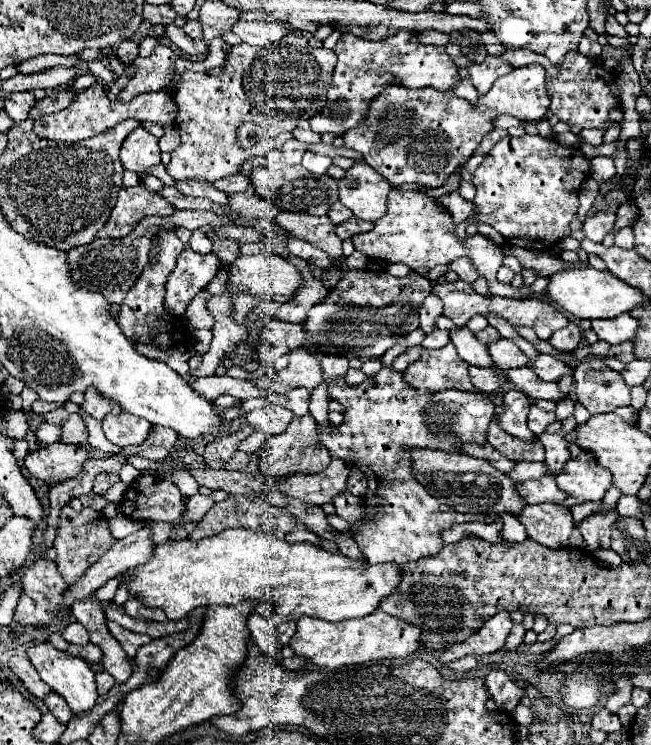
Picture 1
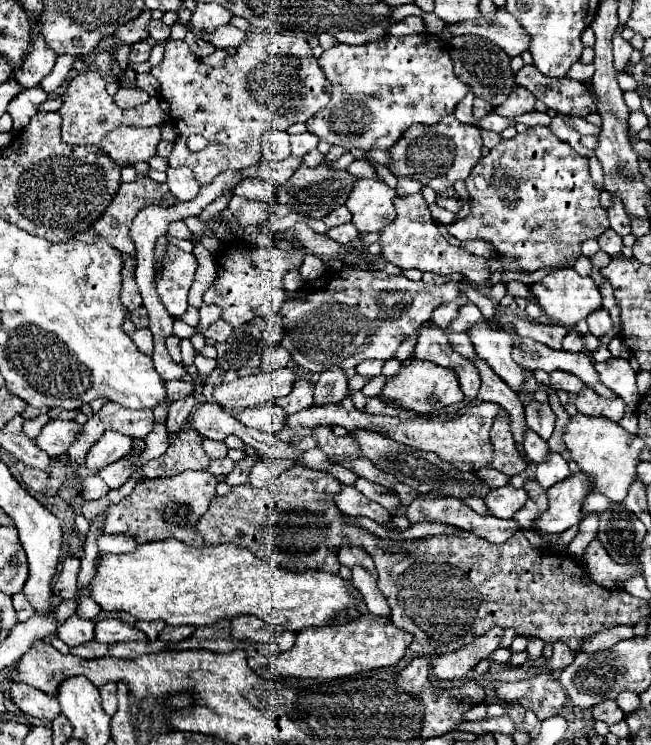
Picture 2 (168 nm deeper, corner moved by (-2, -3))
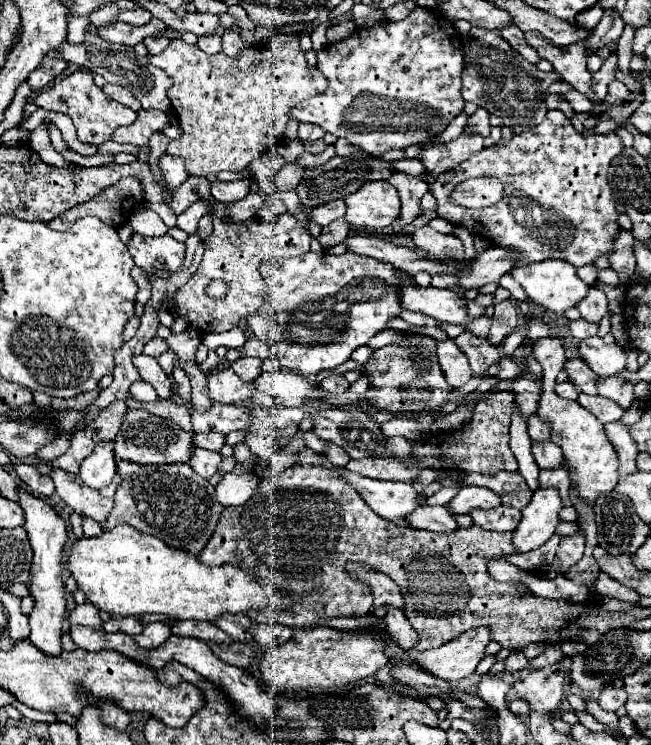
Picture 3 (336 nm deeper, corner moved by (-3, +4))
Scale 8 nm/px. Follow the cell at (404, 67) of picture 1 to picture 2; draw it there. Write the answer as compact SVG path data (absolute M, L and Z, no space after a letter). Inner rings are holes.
M388 34L370 44L332 46L318 58L332 82L332 98L324 110L306 122L308 132L346 150L388 150L410 124L436 124L444 114L454 112L456 104L470 92L456 78L449 50L449 45L432 34L404 38Z

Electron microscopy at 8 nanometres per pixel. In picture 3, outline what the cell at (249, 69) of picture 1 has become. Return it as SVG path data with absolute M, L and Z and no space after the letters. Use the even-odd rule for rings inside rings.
M291 35L285 45L275 41L267 51L255 47L245 49L243 55L235 59L227 57L225 53L207 55L199 51L199 47L187 45L183 39L173 39L171 47L167 47L161 55L149 55L149 61L161 67L173 79L169 99L181 127L181 137L169 143L167 153L183 157L189 175L201 177L221 171L243 171L249 167L249 163L259 159L261 153L273 149L279 143L277 139L283 139L289 109L295 103L321 95L327 89L327 79L315 67L307 67L305 51L299 49L299 39L295 35Z

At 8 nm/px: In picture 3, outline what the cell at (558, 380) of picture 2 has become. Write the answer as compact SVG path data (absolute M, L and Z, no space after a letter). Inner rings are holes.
M569 359L569 361L565 361L565 371L569 375L569 381L575 387L579 387L579 391L589 393L589 395L597 395L595 381L599 381L601 377L595 375L581 359Z

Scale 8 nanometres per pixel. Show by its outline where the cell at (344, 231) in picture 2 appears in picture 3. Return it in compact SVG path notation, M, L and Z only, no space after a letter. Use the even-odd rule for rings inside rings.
M337 219L335 223L329 223L323 227L323 233L319 237L319 243L327 249L327 247L335 247L341 241L345 241L349 235L349 225L345 219Z

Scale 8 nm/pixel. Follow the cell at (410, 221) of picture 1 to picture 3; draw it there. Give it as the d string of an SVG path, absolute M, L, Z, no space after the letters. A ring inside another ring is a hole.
M423 225L413 233L413 243L417 249L427 251L435 259L463 259L463 243L455 235L443 235Z

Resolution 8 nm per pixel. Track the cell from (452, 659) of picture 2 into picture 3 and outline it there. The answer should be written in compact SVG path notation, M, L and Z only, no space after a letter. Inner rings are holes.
M479 627L461 633L453 641L441 645L439 649L409 649L409 657L435 677L441 677L445 681L459 681L475 671L477 663L483 659L487 643L489 629Z

